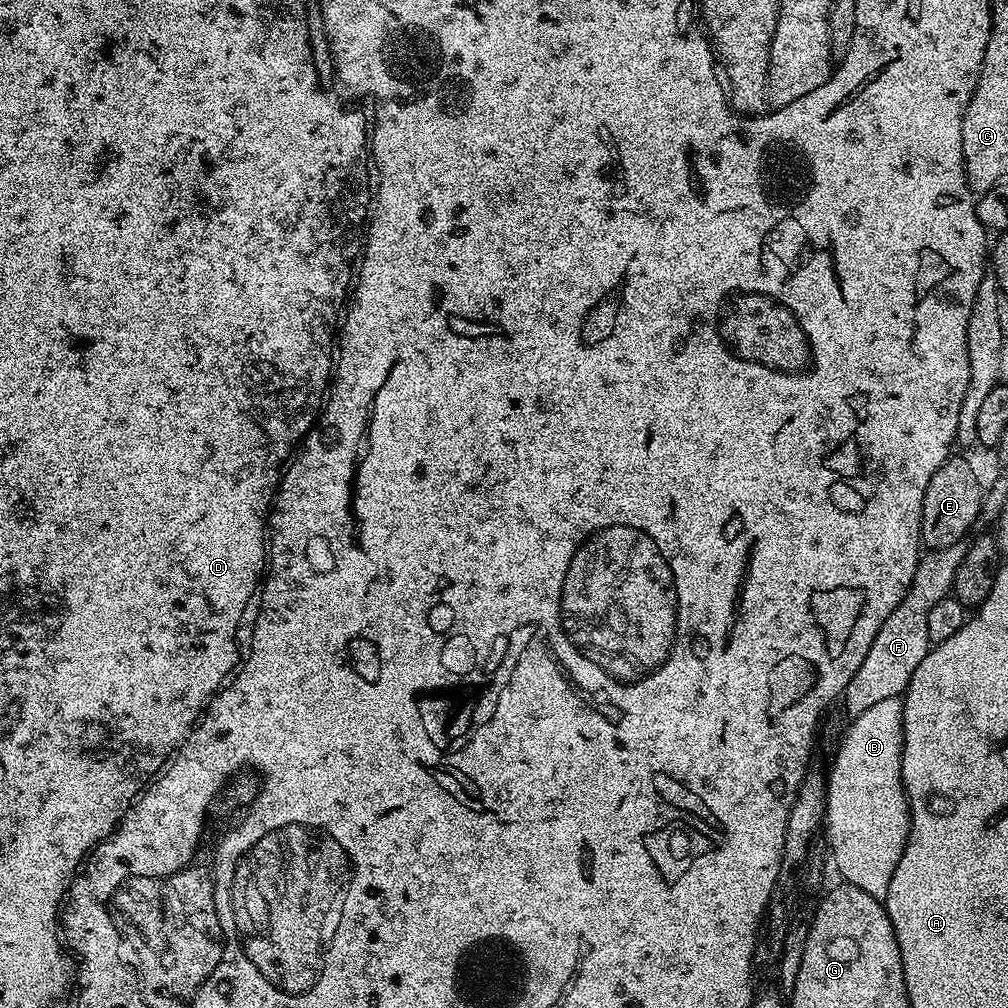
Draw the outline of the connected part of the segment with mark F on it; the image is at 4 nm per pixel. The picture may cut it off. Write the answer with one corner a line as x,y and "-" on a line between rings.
960,541
952,546
929,549
921,555
915,568
914,579
902,602
891,611
890,617
886,618
854,678
847,683
842,697
847,719
859,716
867,707
874,706
883,699
901,697
908,688
910,678
932,647
927,629
930,609
952,592
953,580
957,576
962,559
965,558
967,548
967,543

